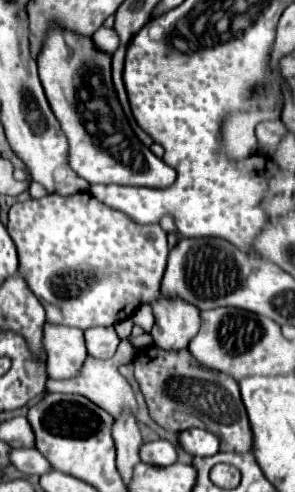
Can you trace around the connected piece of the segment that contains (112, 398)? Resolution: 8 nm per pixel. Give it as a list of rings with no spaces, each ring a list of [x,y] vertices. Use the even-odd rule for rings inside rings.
[[[88,356],[84,360],[84,368],[80,370],[80,376],[74,376],[72,380],[48,380],[48,392],[64,392],[64,394],[82,394],[88,400],[96,402],[102,410],[108,410],[108,414],[118,416],[124,408],[130,408],[136,414],[136,398],[126,382],[126,378],[118,372],[118,366],[114,360],[96,360],[94,356]]]

